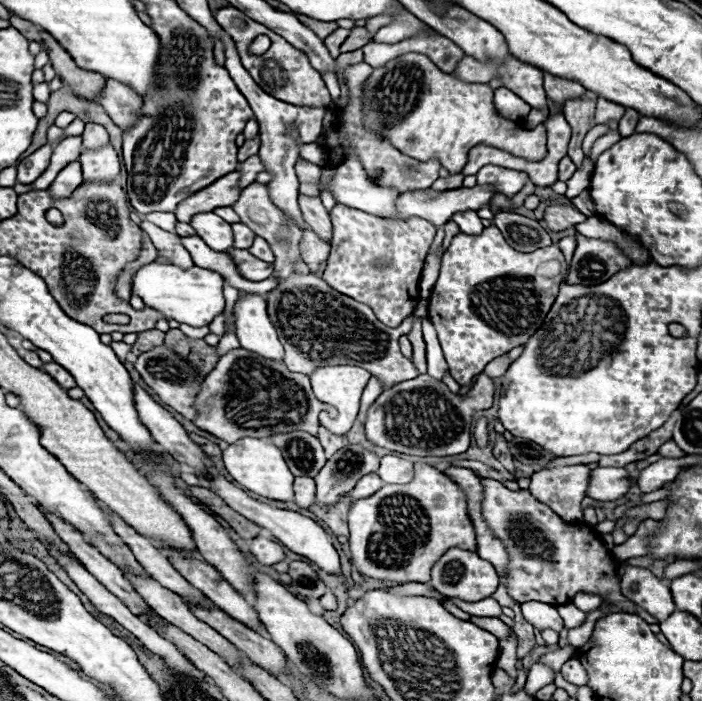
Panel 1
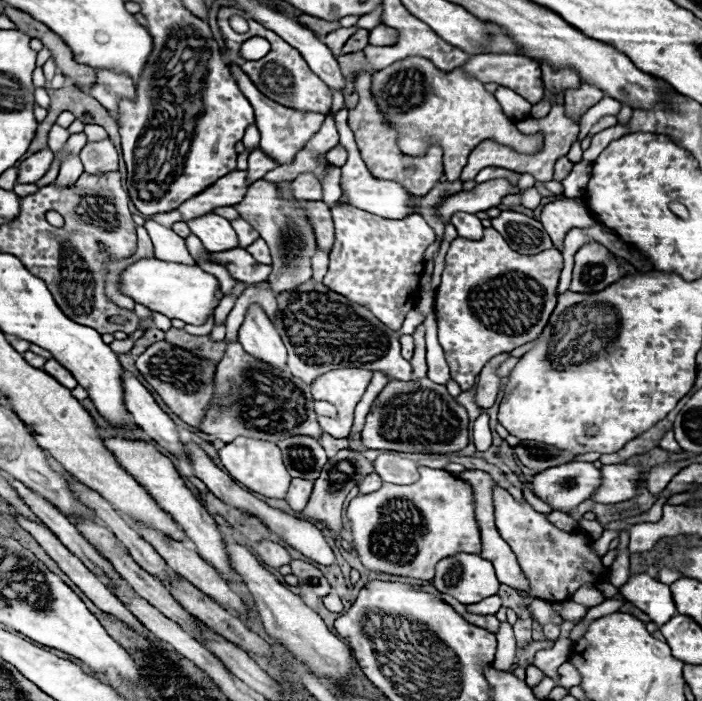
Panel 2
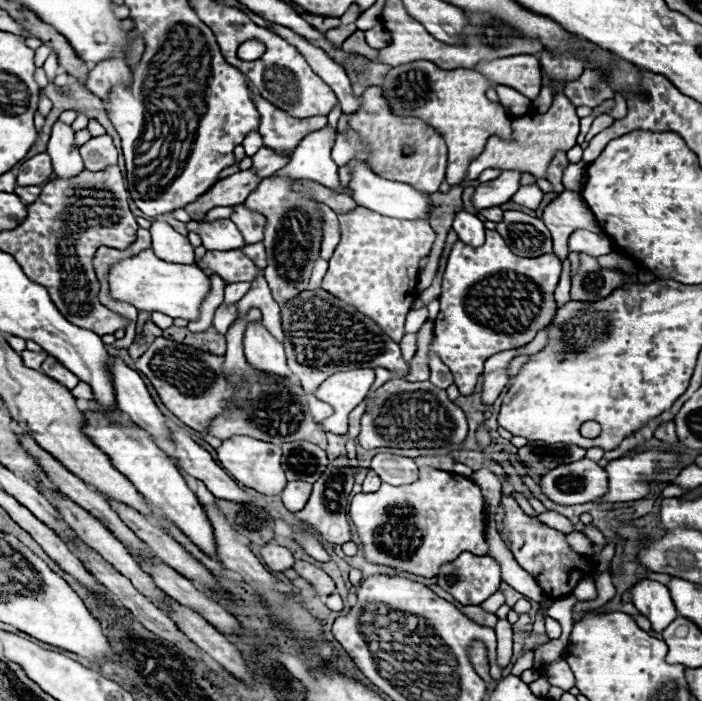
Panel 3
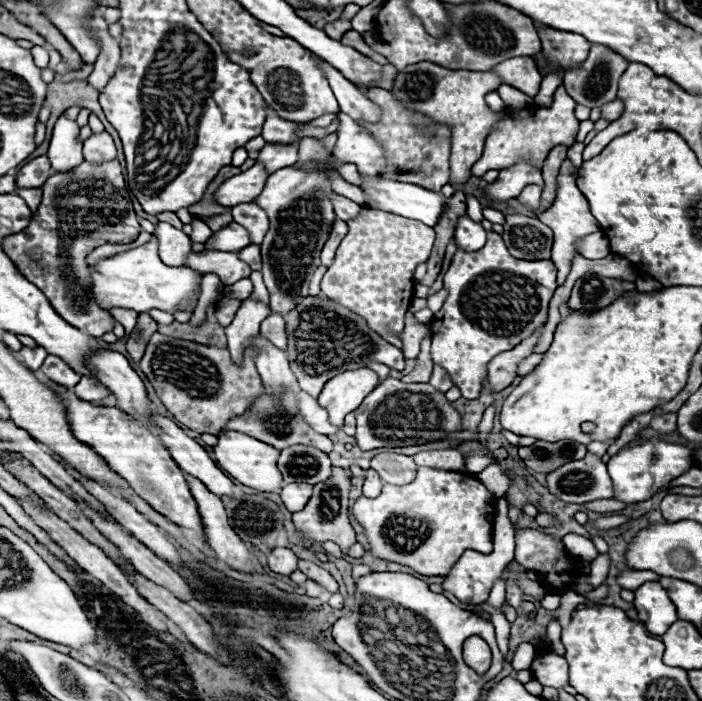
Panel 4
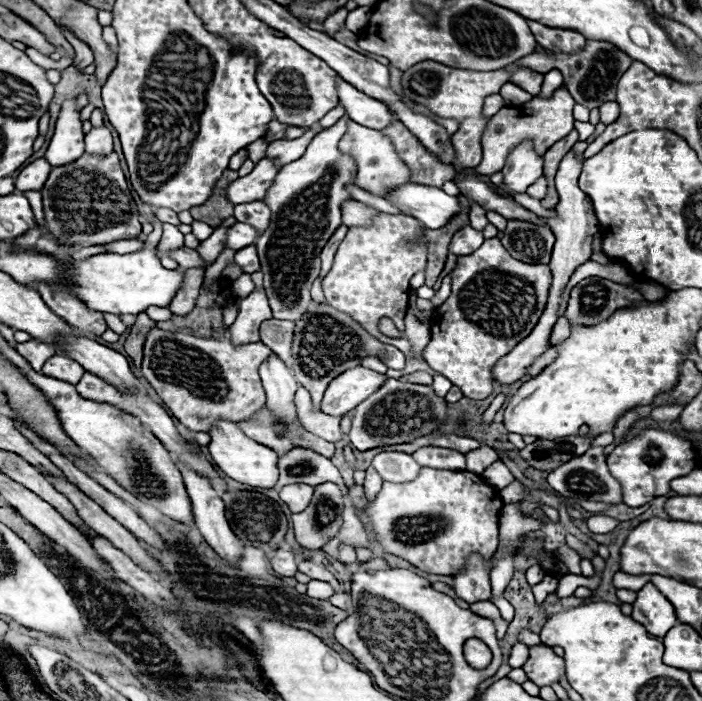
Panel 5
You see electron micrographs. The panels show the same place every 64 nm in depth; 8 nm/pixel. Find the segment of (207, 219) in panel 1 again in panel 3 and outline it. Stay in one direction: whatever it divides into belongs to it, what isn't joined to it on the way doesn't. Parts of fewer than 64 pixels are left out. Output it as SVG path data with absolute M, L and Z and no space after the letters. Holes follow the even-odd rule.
M218 220L218 222L188 222L186 224L188 232L198 232L204 238L204 248L206 250L240 250L246 246L244 236L236 228L234 222L230 220Z

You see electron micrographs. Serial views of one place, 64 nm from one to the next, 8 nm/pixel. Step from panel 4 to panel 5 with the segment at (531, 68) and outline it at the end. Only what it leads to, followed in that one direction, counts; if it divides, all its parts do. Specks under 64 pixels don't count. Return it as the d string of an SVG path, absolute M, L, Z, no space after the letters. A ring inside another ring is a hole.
M512 70L512 78L514 84L518 84L520 88L524 88L526 92L530 92L532 96L540 94L542 82L544 82L544 74L534 72L534 70Z

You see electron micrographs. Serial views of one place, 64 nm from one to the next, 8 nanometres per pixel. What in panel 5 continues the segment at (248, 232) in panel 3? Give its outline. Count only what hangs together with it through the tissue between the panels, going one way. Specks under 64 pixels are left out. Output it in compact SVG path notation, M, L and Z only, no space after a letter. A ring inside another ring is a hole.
M256 200L256 202L248 202L248 204L236 204L234 218L238 222L248 222L248 224L256 226L256 230L264 232L268 228L268 222L270 222L270 208L264 200Z

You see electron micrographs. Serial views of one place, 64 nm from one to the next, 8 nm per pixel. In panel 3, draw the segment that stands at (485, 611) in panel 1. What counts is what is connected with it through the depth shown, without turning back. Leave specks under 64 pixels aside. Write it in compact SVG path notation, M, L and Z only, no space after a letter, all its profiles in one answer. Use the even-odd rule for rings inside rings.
M496 590L484 604L480 604L486 612L492 612L492 614L496 614L496 610L500 608L504 604L504 594L500 592L500 590Z

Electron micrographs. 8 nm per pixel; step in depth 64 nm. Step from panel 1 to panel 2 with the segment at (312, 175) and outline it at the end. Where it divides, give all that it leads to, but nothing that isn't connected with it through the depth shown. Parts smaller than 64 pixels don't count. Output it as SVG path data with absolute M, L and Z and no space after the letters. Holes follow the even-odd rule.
M300 174L292 182L292 192L296 200L322 200L322 184L312 174Z

